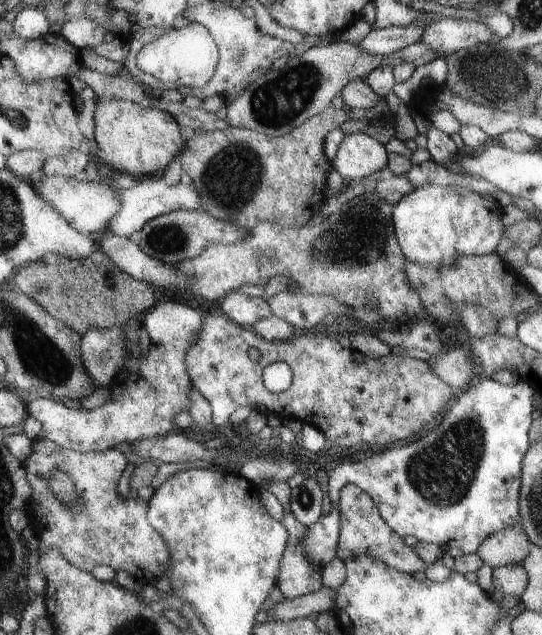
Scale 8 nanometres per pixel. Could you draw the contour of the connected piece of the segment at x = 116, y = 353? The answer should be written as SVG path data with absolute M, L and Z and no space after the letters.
M121 327L91 329L81 337L79 355L95 389L107 389L125 363Z

